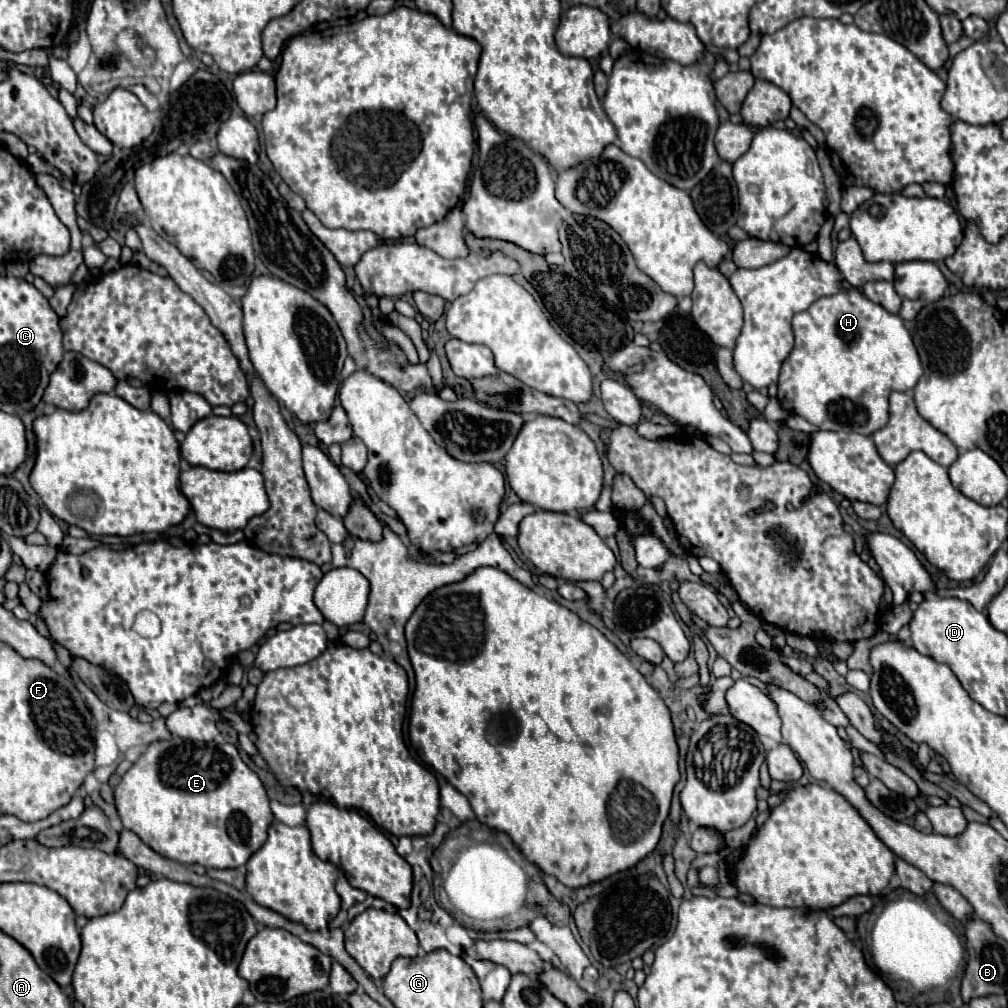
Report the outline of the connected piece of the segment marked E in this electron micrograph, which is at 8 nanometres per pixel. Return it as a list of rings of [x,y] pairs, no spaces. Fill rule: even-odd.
[[[179,737],[153,741],[127,769],[119,785],[115,785],[113,797],[123,829],[133,831],[145,845],[167,859],[183,865],[197,863],[207,869],[233,869],[245,865],[247,859],[265,843],[267,827],[273,821],[269,799],[259,777],[243,763],[237,747],[231,743],[191,743]]]

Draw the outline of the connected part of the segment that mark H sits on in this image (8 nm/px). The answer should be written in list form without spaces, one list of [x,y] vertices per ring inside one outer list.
[[[847,287],[835,295],[817,299],[807,311],[793,317],[791,327],[795,335],[795,345],[789,357],[783,361],[777,399],[785,409],[805,417],[819,429],[855,431],[861,435],[875,433],[879,427],[887,425],[889,393],[913,389],[923,375],[923,367],[915,351],[913,339],[905,329],[901,317],[885,311],[877,303],[871,303],[855,287]]]

